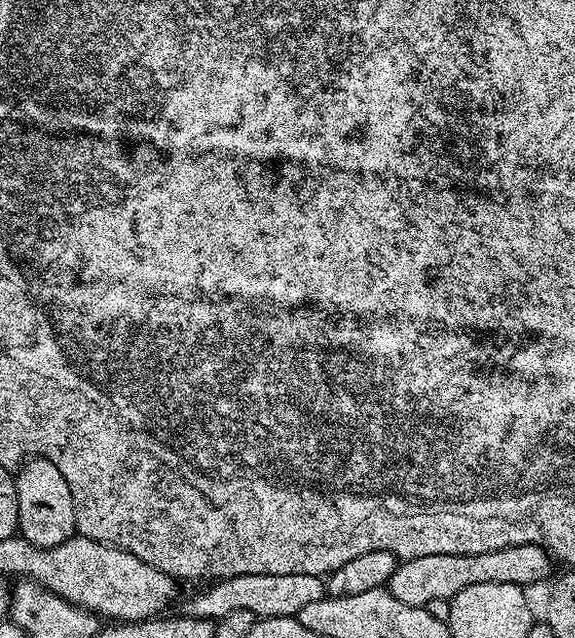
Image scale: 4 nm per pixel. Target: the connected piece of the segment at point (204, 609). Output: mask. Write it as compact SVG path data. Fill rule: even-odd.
M246 574L245 576L233 576L232 578L220 578L212 581L204 590L199 590L191 598L192 618L210 618L218 620L229 616L229 612L234 610L248 610L253 612L256 619L260 618L293 618L300 612L301 608L306 608L308 604L313 604L325 596L325 582L317 574Z

